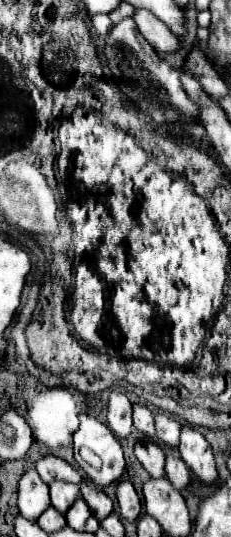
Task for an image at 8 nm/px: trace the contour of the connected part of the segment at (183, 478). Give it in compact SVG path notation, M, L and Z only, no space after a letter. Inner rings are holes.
M167 455L167 479L173 483L175 489L183 491L183 489L189 489L191 483L193 483L193 477L191 477L191 471L189 467L183 463L181 457L177 455Z

